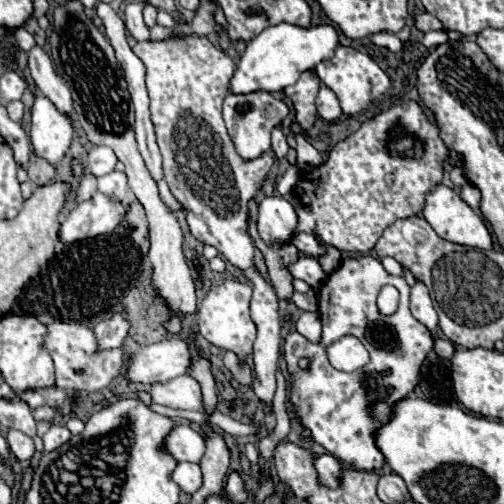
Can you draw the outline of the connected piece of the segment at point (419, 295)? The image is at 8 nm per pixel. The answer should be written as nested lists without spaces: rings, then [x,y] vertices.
[[[416,282],[412,286],[412,294],[410,294],[410,310],[412,316],[422,322],[430,332],[434,332],[438,328],[438,314],[432,306],[432,298],[428,294],[428,288],[422,282]]]

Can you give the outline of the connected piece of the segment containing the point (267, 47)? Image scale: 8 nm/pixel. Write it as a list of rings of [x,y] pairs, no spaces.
[[[276,24],[266,28],[256,38],[246,44],[246,50],[236,66],[236,72],[228,84],[232,94],[250,94],[250,92],[282,92],[286,86],[294,84],[298,76],[306,70],[312,70],[324,58],[330,58],[338,46],[338,34],[332,26],[312,26],[300,28],[292,24]]]

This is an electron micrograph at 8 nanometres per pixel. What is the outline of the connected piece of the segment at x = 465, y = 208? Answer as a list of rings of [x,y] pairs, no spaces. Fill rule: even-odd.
[[[438,184],[432,192],[426,194],[426,204],[424,204],[422,216],[430,222],[430,226],[436,230],[436,234],[448,242],[472,246],[472,248],[480,248],[480,250],[492,248],[492,236],[490,236],[486,224],[466,202],[460,200],[460,196],[452,188],[448,188],[444,184]]]

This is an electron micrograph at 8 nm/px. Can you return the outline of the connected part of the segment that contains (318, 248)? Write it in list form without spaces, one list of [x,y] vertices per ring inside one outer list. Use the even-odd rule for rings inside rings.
[[[300,232],[300,234],[296,234],[296,236],[292,238],[292,244],[298,248],[298,252],[302,252],[302,254],[306,254],[306,256],[320,258],[320,256],[326,254],[326,246],[324,246],[320,240],[316,240],[312,234]]]

